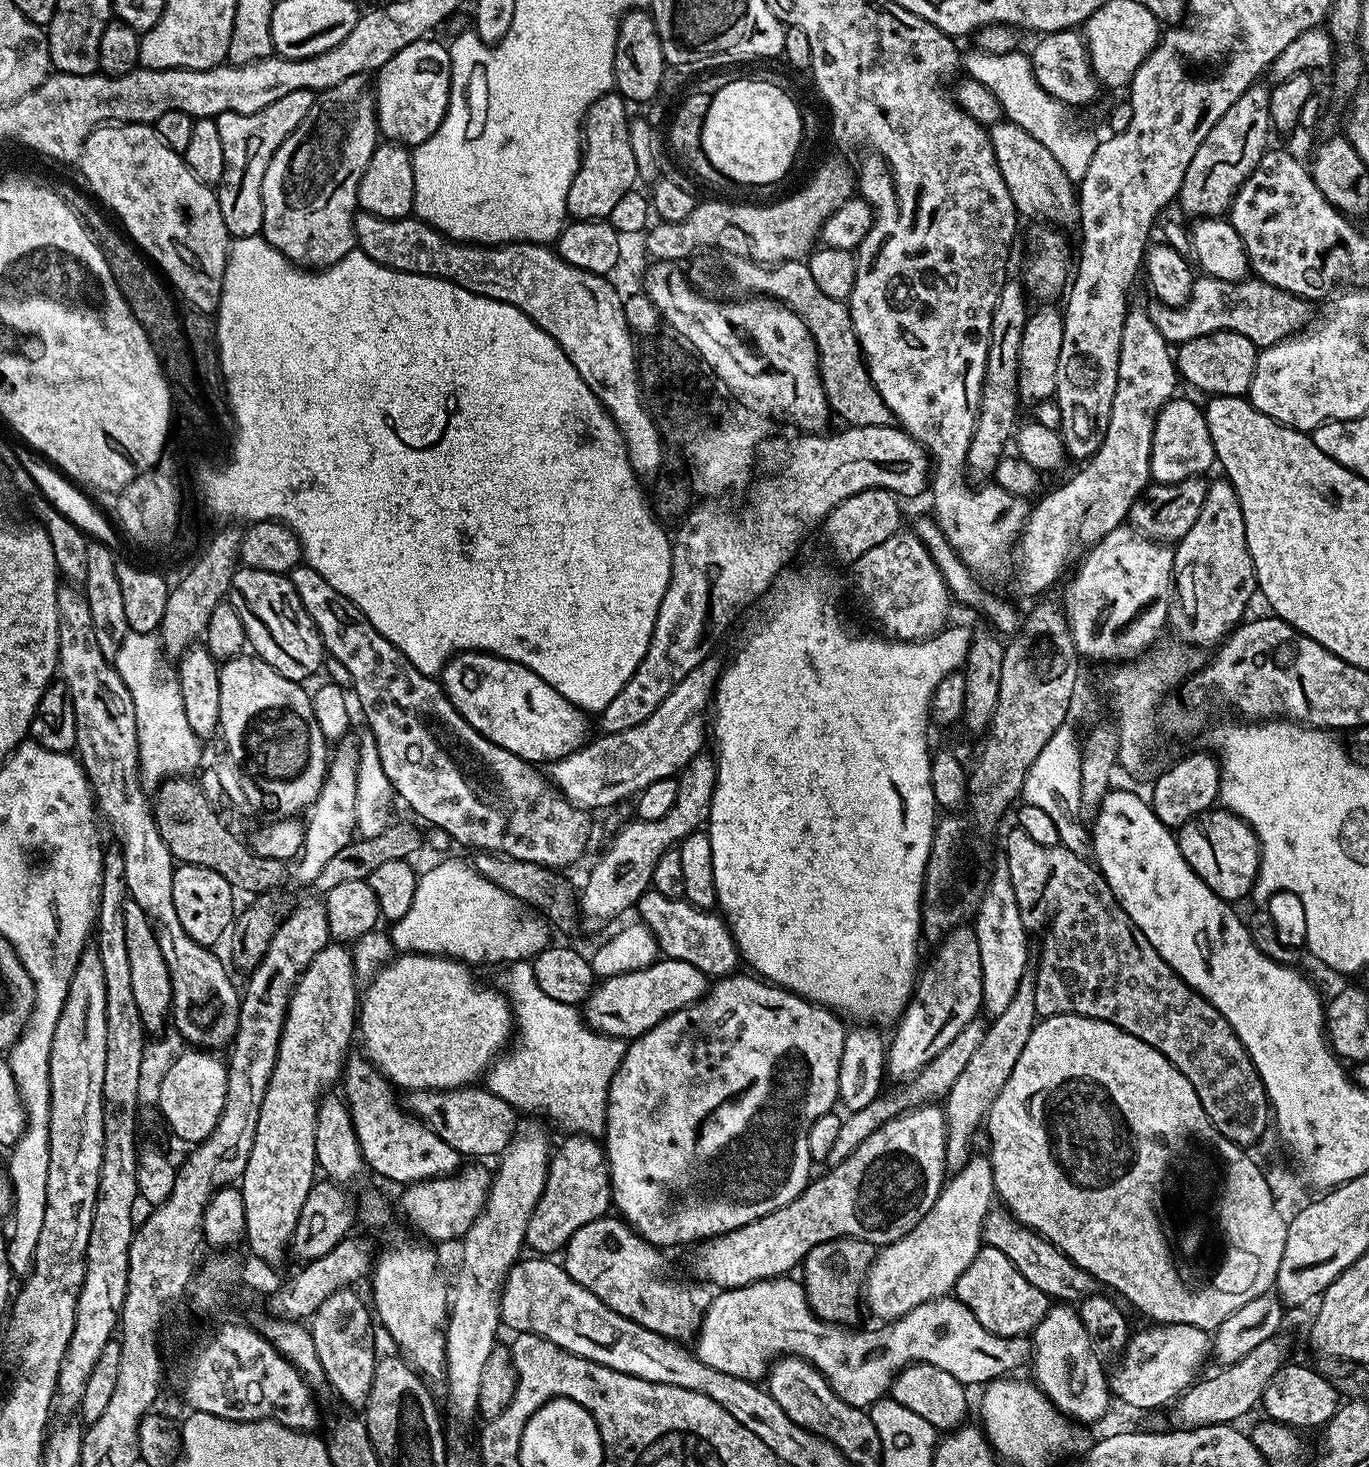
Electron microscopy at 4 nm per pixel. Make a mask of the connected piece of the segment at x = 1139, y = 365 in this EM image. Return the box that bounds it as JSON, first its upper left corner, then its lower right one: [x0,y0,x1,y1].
[1014,307,1178,596]

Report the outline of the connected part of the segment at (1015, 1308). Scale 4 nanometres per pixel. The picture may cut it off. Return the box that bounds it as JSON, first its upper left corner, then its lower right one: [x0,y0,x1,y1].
[954,1246,1050,1336]

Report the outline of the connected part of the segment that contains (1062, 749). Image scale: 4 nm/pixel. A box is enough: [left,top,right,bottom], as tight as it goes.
[1022,726,1088,853]

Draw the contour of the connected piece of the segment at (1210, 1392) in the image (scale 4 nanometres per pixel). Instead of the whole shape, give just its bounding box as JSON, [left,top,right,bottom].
[1171,1334,1289,1430]

